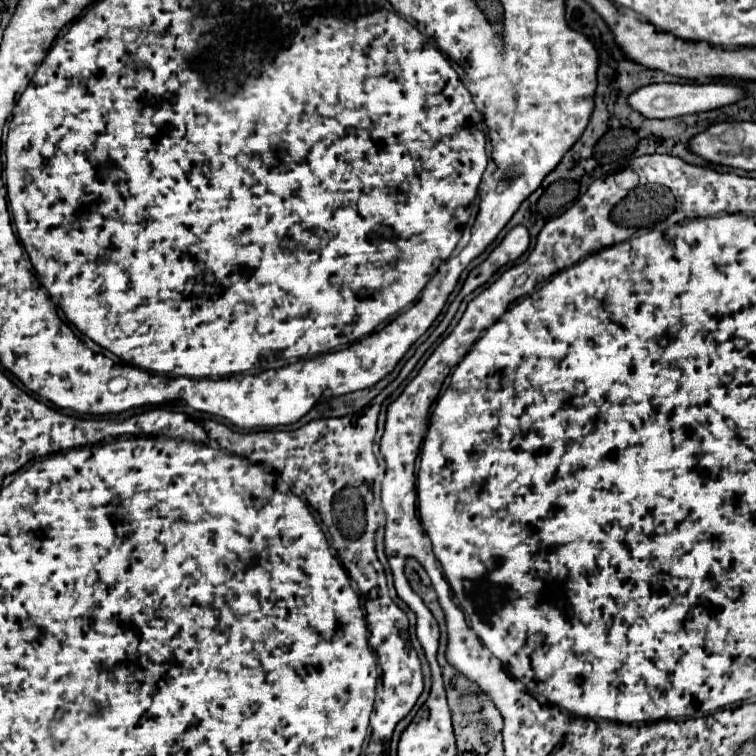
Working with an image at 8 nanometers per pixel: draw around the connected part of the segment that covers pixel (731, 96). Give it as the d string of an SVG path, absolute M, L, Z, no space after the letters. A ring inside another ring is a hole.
M659 83L659 85L647 85L637 89L635 93L629 95L627 105L641 113L647 119L671 119L671 117L681 117L689 113L701 113L701 111L711 111L729 103L735 103L743 97L743 91L733 85L725 83L709 83L709 85L691 85L691 83Z

